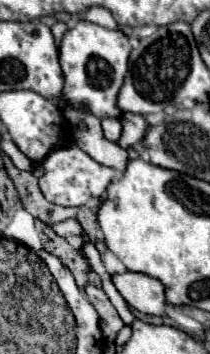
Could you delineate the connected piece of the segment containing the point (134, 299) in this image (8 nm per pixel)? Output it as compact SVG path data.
M123 273L115 275L113 283L117 291L123 295L123 299L137 311L145 315L157 315L165 317L165 287L161 281L147 277L147 275L137 275L137 273Z

